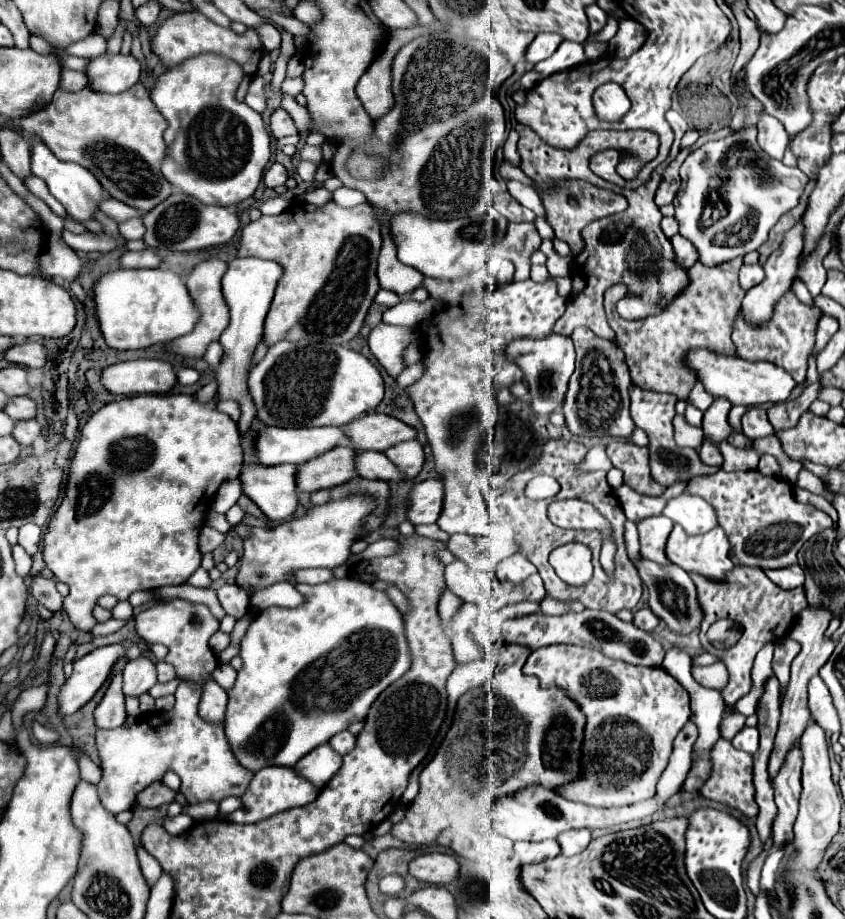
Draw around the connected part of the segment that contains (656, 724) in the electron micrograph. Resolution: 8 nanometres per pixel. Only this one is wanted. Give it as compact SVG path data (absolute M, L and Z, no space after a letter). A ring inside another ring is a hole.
M566 643L548 645L532 651L522 669L524 675L538 677L540 685L556 685L564 689L568 697L576 699L576 703L584 707L584 715L588 715L584 743L592 743L596 745L596 751L600 751L598 753L600 757L594 759L584 757L584 777L572 783L572 787L562 787L560 795L596 807L632 805L636 801L654 797L656 777L660 777L668 765L668 757L672 753L672 741L678 735L680 727L684 727L684 723L690 719L690 695L688 691L684 691L684 687L680 687L680 683L676 683L676 679L672 679L672 675L668 675L660 667L630 665L618 659L610 659L596 649L566 645Z

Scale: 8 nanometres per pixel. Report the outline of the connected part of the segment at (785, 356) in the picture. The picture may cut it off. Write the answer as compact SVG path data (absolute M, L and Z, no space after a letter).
M786 291L776 301L772 317L764 323L750 323L742 315L742 311L738 311L732 325L732 341L740 357L752 359L752 361L770 361L774 365L780 365L796 379L796 383L802 383L806 379L808 355L814 349L816 327L822 315L824 315L822 309L818 309L816 305L806 305L798 301L798 297L792 291Z

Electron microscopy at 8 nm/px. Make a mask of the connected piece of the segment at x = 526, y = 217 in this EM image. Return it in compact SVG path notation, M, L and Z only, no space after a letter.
M500 191L494 201L492 207L504 215L508 221L534 221L534 213L526 207L522 207L508 191Z

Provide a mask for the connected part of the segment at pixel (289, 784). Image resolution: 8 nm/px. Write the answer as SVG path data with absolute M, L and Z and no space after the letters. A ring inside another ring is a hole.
M268 765L268 767L260 769L258 773L254 773L252 783L248 785L246 795L242 797L242 807L236 809L234 813L226 815L226 819L232 823L256 823L258 819L266 819L280 811L286 811L292 807L302 807L302 805L314 801L316 795L318 795L318 789L308 779L298 775L294 771L294 767Z

